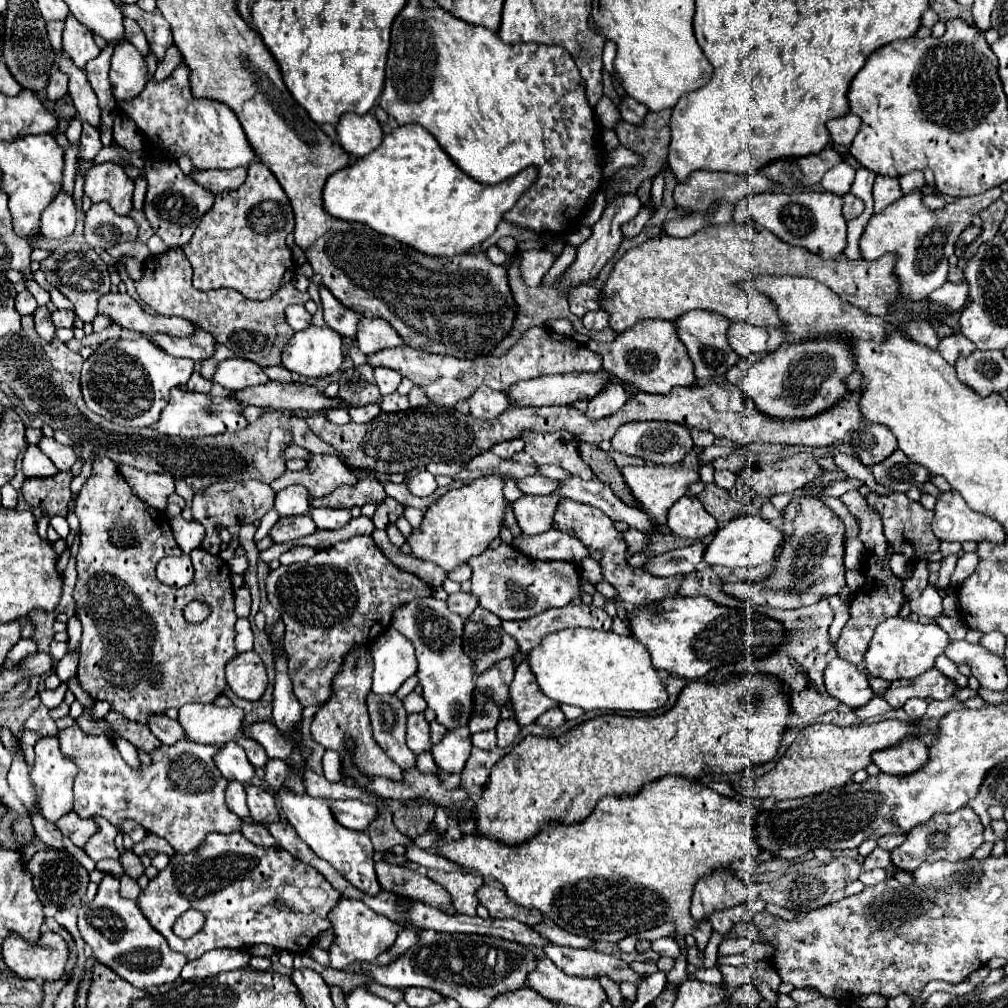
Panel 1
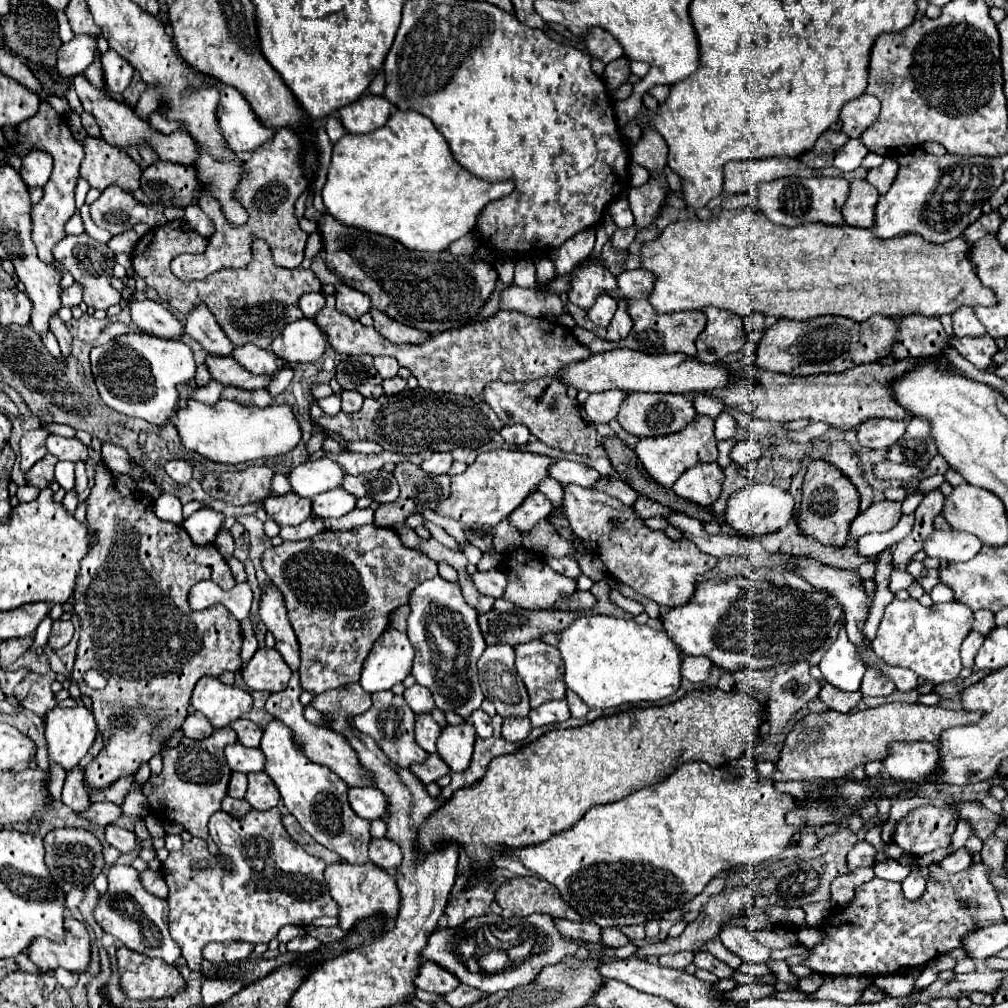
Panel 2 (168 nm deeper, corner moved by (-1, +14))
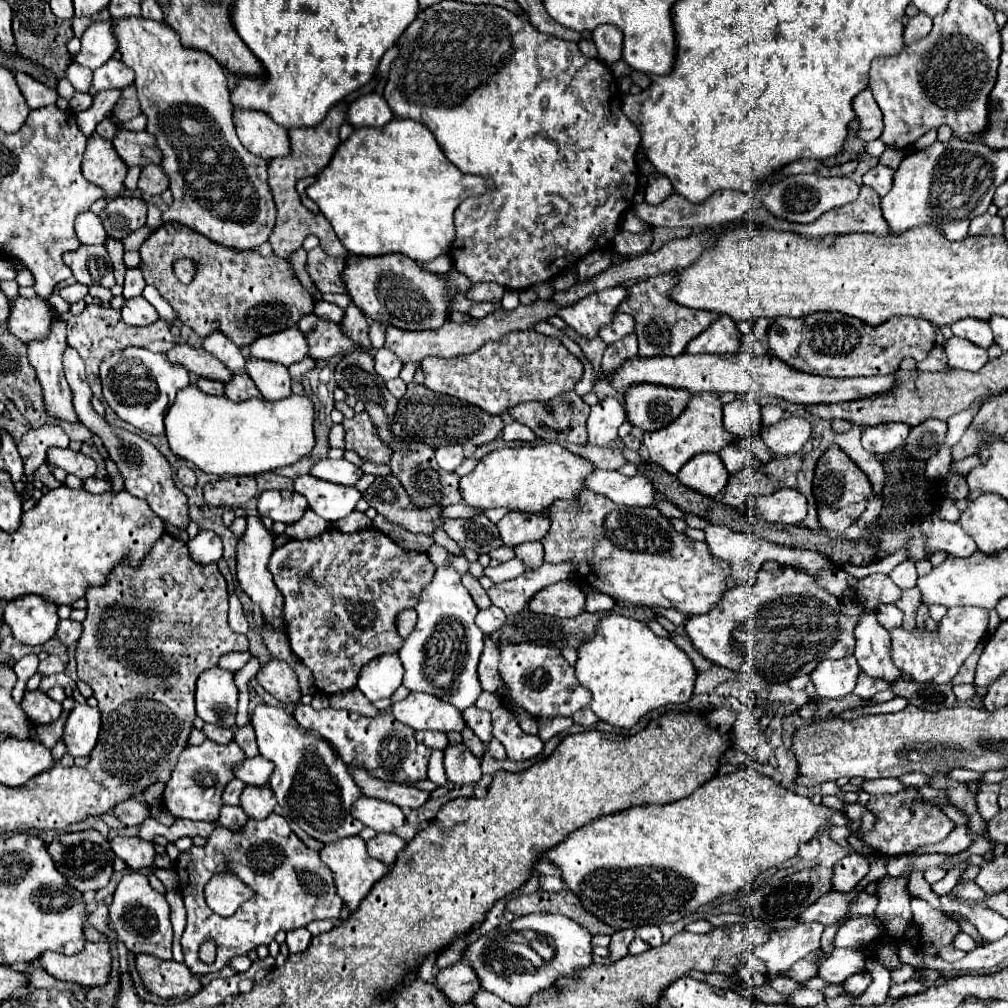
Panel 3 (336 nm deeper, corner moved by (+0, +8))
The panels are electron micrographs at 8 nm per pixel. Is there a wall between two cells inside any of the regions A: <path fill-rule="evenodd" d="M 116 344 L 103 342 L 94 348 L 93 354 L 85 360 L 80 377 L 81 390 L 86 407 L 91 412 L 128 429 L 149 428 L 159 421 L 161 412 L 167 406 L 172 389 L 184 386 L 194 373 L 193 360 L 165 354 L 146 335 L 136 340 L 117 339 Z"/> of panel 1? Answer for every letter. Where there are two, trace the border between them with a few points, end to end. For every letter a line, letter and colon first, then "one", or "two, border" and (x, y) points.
A: one

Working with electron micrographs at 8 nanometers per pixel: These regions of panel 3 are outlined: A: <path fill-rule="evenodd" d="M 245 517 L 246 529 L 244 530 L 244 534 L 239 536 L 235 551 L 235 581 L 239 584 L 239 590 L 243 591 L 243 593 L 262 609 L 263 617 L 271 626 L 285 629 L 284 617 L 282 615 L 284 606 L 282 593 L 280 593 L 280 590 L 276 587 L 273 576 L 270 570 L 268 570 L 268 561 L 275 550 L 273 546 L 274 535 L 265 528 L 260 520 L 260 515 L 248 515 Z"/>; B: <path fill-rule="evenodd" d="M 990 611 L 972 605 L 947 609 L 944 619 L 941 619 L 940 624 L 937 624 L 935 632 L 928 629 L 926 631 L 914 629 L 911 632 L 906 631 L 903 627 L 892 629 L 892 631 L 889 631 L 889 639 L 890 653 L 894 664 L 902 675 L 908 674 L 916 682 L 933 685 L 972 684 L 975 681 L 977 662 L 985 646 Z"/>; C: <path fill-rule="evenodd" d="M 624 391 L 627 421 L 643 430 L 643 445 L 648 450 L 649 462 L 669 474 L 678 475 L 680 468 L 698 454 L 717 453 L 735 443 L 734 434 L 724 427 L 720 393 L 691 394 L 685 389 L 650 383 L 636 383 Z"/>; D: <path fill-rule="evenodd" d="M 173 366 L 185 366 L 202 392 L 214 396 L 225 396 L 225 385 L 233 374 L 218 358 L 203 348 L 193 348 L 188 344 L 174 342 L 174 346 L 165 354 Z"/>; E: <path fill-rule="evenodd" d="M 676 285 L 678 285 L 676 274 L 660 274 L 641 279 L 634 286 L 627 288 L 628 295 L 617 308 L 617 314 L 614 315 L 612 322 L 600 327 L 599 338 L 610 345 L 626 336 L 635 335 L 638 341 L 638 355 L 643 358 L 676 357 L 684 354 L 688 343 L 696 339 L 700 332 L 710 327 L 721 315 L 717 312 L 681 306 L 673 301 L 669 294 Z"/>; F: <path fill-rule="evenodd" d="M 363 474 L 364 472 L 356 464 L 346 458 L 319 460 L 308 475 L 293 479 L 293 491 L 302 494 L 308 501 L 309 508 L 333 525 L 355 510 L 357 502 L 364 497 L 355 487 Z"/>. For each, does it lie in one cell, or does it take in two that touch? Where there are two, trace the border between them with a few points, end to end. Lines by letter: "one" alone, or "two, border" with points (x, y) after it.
A: one
B: two, border (984, 640), (962, 662), (951, 680), (951, 684)
C: two, border (693, 394), (678, 417), (662, 428), (644, 432)
D: two, border (196, 379), (199, 377), (215, 379), (224, 385)
E: two, border (617, 312), (629, 313), (632, 316), (635, 320), (635, 334)
F: two, border (309, 474), (341, 485), (354, 486)

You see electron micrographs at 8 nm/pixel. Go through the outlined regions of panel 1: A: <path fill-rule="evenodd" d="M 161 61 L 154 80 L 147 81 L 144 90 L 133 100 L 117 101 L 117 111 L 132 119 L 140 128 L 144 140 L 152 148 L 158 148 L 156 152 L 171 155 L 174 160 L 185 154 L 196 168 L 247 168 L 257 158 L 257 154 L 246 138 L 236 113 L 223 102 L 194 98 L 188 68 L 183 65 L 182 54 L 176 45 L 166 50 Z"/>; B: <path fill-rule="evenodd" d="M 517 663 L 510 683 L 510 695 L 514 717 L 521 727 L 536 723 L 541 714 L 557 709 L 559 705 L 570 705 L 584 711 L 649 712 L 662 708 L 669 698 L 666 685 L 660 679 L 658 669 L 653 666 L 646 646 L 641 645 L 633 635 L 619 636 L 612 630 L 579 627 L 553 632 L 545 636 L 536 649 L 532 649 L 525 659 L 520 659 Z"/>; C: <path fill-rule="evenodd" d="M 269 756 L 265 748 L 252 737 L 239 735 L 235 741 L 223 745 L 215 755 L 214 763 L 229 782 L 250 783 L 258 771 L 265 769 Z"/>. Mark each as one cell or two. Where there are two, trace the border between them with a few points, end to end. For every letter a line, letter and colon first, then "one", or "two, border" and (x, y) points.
A: two, border (182, 65), (179, 64), (162, 81), (153, 80)
B: two, border (526, 657), (539, 689), (559, 704)
C: two, border (236, 740), (243, 749), (247, 759), (258, 770)

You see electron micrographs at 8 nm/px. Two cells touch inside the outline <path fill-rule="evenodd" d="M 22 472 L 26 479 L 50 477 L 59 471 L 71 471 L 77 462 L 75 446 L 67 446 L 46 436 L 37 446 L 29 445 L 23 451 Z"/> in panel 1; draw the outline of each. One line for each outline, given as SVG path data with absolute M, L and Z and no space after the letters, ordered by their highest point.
M46 436L40 439L38 444L40 451L50 458L53 465L61 472L71 471L72 467L77 462L78 455L75 451L75 446L67 446L55 440L54 437L47 438Z
M29 445L23 451L22 472L26 479L50 477L58 474L59 470L53 465L48 456L44 455L37 446Z

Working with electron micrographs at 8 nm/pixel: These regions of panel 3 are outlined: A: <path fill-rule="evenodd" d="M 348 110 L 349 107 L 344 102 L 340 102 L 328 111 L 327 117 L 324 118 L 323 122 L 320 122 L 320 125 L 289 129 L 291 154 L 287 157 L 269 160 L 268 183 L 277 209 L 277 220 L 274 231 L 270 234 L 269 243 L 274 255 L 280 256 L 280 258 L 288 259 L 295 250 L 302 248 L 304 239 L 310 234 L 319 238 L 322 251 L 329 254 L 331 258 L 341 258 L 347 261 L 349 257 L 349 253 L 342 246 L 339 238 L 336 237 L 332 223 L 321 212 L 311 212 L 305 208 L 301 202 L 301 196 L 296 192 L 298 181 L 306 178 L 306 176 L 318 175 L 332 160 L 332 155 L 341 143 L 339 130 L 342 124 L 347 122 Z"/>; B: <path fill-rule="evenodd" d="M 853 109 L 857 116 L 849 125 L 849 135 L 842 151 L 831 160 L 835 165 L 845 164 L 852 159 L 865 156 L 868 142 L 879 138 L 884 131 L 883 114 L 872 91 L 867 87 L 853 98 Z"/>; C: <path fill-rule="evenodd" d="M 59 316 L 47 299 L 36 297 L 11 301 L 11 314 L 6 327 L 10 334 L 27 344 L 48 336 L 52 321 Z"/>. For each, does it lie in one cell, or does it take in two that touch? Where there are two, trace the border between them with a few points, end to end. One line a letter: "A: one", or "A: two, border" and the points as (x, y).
A: one
B: two, border (858, 118), (858, 131), (855, 134), (867, 142)
C: one

